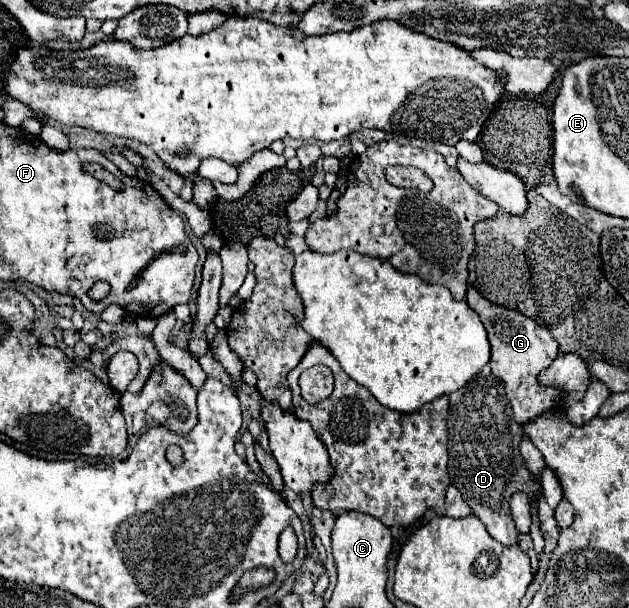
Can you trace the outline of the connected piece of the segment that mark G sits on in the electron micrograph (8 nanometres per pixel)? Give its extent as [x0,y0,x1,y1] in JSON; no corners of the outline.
[466,286,560,424]

